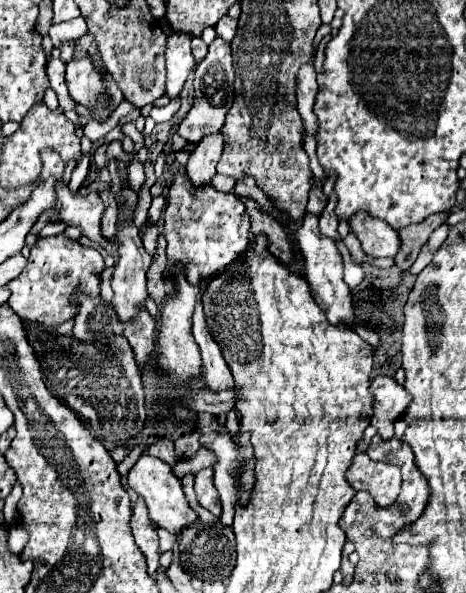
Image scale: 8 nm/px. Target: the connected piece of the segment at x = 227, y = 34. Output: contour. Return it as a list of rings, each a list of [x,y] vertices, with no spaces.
[[[224,16],[224,18],[216,24],[218,38],[222,38],[222,40],[226,40],[226,42],[234,40],[236,30],[238,30],[238,20],[236,20],[236,18],[230,18],[230,16]]]

